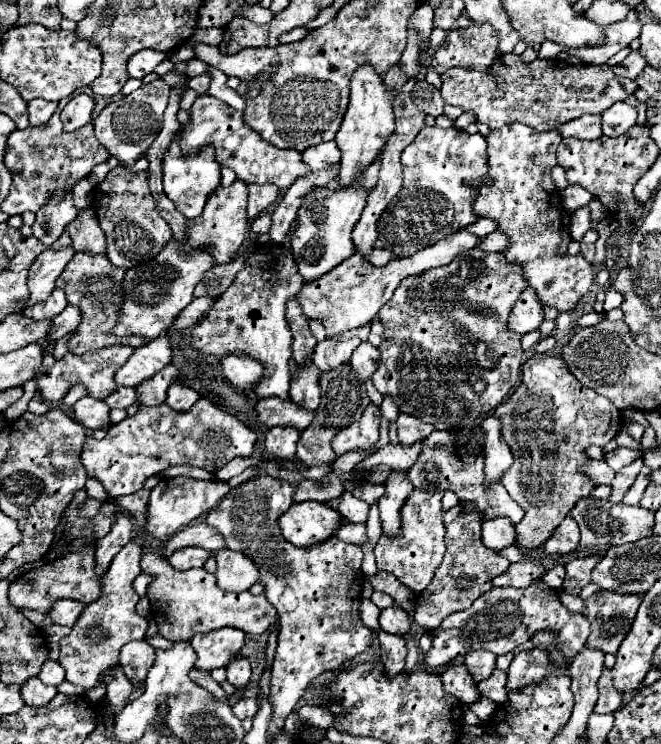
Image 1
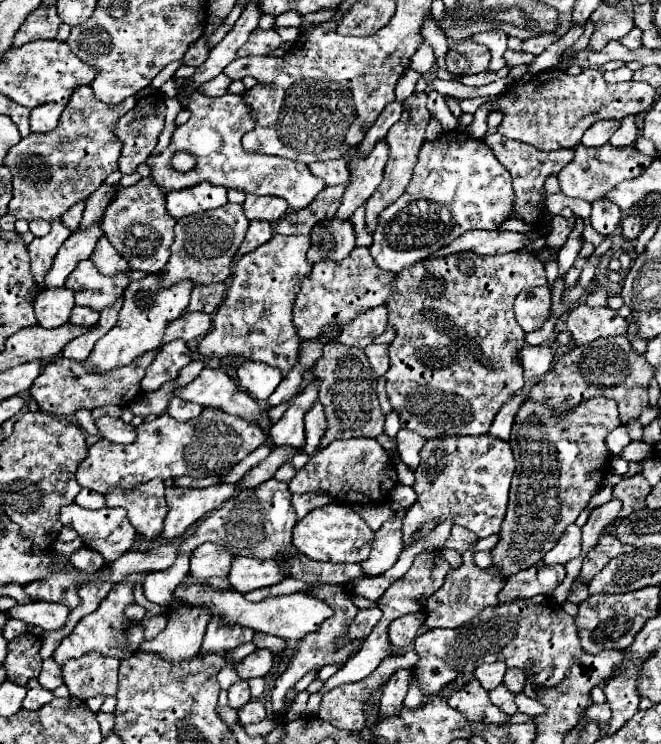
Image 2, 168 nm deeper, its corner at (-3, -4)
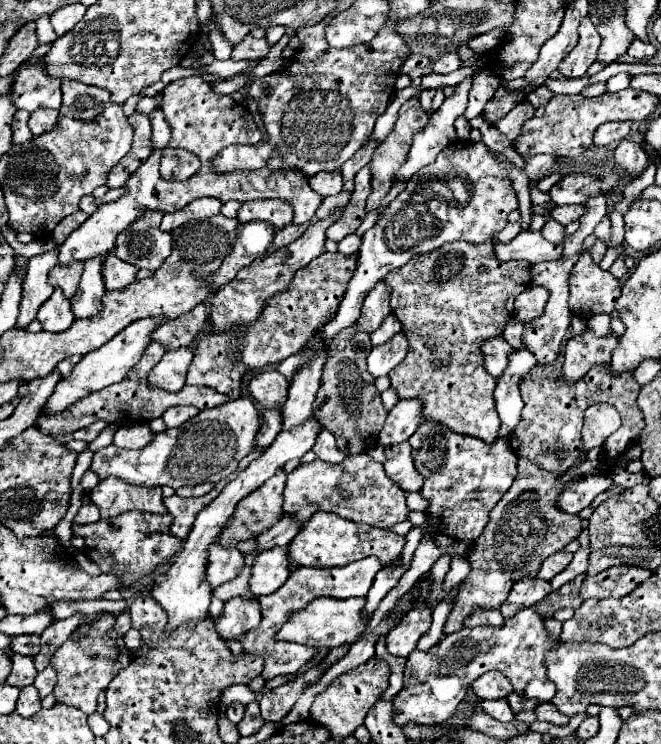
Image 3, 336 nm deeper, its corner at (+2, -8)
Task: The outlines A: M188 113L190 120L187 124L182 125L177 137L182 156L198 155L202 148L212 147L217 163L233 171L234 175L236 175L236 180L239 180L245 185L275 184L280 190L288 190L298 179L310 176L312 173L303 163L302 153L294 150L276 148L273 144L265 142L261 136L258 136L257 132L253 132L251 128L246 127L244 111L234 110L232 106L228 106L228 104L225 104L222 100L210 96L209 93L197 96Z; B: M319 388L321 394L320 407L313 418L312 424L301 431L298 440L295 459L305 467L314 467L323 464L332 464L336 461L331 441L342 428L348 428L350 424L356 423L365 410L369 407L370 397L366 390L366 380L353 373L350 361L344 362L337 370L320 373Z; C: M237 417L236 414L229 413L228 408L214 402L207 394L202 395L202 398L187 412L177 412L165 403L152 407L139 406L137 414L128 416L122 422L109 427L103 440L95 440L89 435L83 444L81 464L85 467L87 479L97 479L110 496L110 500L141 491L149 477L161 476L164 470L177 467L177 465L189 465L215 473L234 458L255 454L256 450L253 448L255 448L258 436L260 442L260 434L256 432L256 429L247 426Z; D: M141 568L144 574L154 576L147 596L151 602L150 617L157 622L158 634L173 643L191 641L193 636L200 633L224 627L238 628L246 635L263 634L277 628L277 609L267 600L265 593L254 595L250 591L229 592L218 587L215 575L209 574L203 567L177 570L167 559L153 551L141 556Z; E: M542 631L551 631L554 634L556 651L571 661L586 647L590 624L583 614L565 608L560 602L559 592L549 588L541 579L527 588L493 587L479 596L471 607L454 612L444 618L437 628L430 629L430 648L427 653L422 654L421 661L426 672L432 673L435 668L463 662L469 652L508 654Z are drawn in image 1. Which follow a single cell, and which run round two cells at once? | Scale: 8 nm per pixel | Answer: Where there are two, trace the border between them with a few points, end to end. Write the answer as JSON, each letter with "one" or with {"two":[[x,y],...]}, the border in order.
{"A":"one","B":"one","C":"one","D":"one","E":"one"}

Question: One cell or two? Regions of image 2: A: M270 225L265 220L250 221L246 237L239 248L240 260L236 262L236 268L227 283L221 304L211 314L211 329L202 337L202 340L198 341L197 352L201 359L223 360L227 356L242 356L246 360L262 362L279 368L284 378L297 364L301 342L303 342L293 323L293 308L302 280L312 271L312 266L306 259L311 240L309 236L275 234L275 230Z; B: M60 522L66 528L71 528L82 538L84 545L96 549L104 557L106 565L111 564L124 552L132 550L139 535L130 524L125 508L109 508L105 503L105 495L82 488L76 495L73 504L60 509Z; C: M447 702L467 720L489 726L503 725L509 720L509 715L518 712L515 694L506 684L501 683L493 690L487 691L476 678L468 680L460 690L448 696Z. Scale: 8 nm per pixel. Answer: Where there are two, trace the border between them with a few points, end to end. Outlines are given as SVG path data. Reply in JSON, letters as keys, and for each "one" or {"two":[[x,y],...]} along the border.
{"A":{"two":[[274,233],[266,242],[240,255]]},"B":{"two":[[74,503],[88,509],[106,506]]},"C":{"two":[[489,691],[488,698],[508,715]]}}

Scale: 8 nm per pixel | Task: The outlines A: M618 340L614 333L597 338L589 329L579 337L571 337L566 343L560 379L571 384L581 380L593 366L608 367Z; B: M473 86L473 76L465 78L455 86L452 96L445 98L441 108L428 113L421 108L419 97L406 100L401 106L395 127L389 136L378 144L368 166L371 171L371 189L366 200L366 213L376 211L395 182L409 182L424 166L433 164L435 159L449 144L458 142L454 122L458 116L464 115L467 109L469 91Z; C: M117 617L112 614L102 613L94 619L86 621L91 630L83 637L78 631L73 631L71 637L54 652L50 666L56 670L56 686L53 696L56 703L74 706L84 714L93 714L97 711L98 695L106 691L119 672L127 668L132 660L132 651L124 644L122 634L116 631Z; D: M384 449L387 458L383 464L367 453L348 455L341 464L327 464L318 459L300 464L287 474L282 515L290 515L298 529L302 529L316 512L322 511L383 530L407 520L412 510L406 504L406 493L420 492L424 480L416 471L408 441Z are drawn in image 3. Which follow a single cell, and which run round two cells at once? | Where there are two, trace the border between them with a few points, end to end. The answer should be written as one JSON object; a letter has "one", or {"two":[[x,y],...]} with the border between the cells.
{"A":"one","B":{"two":[[430,113],[424,126],[412,137],[407,157],[394,173],[394,181]]},"C":"one","D":{"two":[[383,464],[386,475],[406,492]]}}

